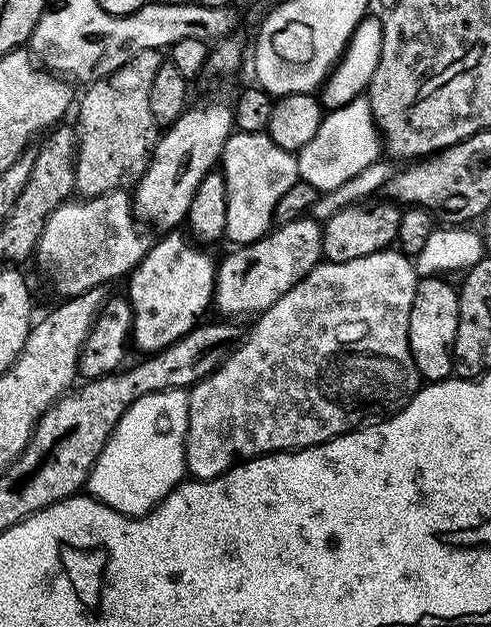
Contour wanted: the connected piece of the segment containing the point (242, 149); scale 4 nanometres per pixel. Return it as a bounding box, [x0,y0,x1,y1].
[219,131,299,246]

